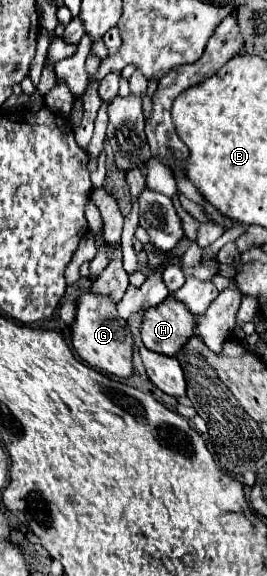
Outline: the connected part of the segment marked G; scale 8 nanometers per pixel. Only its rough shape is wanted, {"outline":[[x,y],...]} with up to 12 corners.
{"outline":[[87,291],[71,341],[89,367],[133,373],[133,337],[113,301]]}

